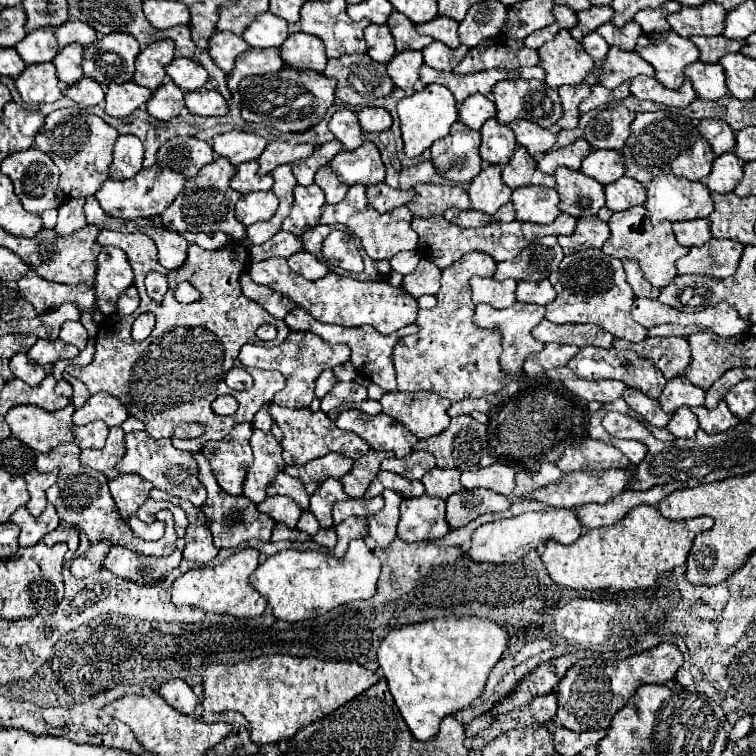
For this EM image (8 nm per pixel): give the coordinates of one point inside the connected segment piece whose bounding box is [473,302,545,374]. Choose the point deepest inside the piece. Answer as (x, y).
(515, 324)

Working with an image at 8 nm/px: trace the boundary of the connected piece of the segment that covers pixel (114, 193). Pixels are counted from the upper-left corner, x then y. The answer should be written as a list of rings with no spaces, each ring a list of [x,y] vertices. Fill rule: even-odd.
[[[159,164],[151,166],[151,168],[141,168],[139,174],[135,174],[129,180],[105,180],[101,190],[95,194],[95,198],[99,200],[101,208],[113,216],[113,218],[123,218],[123,220],[135,220],[135,218],[149,218],[155,214],[161,214],[179,194],[179,190],[183,188],[185,176],[167,168],[159,168]]]

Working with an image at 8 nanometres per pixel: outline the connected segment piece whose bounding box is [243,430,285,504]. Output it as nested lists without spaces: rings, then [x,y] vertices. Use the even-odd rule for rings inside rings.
[[[253,430],[251,448],[255,460],[249,468],[243,494],[251,498],[251,502],[259,504],[263,502],[263,498],[267,498],[265,490],[275,480],[275,476],[285,468],[285,462],[281,456],[281,444],[275,440],[271,432]]]

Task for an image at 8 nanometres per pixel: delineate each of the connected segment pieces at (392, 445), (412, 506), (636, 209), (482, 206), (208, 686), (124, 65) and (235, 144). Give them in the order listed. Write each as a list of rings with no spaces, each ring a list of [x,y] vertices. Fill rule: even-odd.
[[[347,410],[337,418],[335,424],[341,430],[361,436],[371,448],[379,452],[393,452],[397,458],[411,454],[411,446],[419,442],[401,422],[383,412],[369,416],[359,410]]]
[[[435,496],[403,498],[397,536],[405,542],[427,542],[449,532],[445,522],[445,500]]]
[[[633,206],[629,210],[613,212],[613,216],[609,218],[607,224],[611,228],[611,236],[603,244],[605,254],[619,258],[619,260],[623,260],[623,258],[637,260],[641,264],[645,280],[649,280],[659,290],[665,288],[677,276],[675,262],[687,254],[687,248],[677,244],[675,234],[671,230],[671,222],[661,222],[657,226],[651,226],[651,222],[647,218],[647,208],[645,206]]]
[[[489,164],[485,166],[469,186],[469,198],[473,210],[481,210],[485,214],[495,214],[503,204],[511,200],[511,188],[501,180],[501,166]]]
[[[259,656],[249,662],[210,664],[203,675],[202,706],[207,712],[235,710],[251,724],[251,740],[257,746],[293,738],[301,726],[307,726],[345,702],[353,700],[379,678],[375,672],[355,662],[333,662],[297,656]]]
[[[111,32],[91,46],[85,46],[83,74],[97,80],[103,88],[107,88],[111,82],[125,84],[133,78],[133,64],[139,52],[139,42],[135,42],[131,34]]]
[[[225,132],[213,138],[213,150],[227,158],[233,166],[241,164],[241,162],[249,162],[249,160],[257,160],[261,156],[261,152],[265,150],[267,140],[257,136],[257,134],[249,134],[249,132]]]

